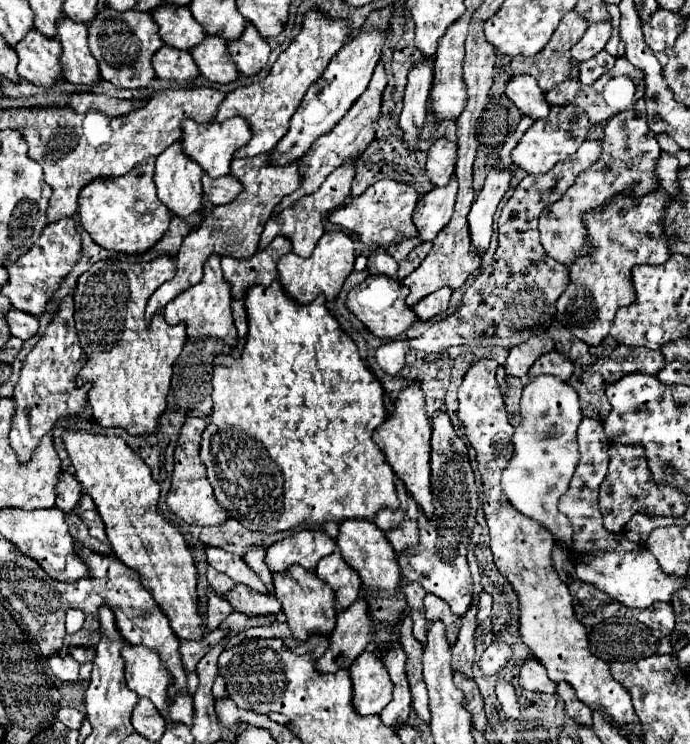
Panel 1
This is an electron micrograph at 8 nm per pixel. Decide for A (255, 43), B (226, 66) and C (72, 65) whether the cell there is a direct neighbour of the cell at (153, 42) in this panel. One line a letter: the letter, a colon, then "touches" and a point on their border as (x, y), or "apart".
A: apart
B: apart
C: touches (92, 53)

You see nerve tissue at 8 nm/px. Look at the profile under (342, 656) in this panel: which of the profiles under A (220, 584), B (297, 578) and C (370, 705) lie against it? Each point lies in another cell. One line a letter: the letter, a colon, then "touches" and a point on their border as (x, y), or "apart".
A: apart
B: touches (335, 623)
C: touches (356, 657)

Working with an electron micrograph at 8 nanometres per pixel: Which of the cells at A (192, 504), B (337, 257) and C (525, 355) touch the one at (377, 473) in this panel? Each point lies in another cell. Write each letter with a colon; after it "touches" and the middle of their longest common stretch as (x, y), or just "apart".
A: touches (206, 473)
B: touches (297, 300)
C: apart

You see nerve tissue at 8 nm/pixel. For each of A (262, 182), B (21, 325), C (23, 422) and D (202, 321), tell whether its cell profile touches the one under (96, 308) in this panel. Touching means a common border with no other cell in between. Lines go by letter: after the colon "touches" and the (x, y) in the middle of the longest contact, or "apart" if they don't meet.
A: touches (156, 289)
B: apart
C: touches (77, 340)
D: touches (175, 324)

